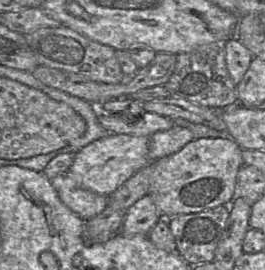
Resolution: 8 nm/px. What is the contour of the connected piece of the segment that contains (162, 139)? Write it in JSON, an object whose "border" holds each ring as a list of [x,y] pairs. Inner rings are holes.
{"border":[[[177,124],[169,130],[158,131],[149,136],[149,159],[154,161],[176,153],[193,140],[193,133]]]}

